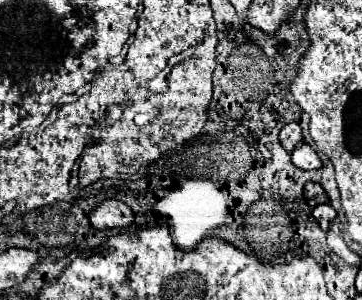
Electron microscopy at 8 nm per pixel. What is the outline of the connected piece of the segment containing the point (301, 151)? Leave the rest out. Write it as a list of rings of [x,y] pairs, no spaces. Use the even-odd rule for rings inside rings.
[[[302,143],[300,147],[296,147],[296,151],[292,151],[292,163],[296,167],[300,167],[300,169],[306,169],[306,171],[322,167],[322,161],[316,155],[316,151],[310,145],[306,145],[306,143]]]

